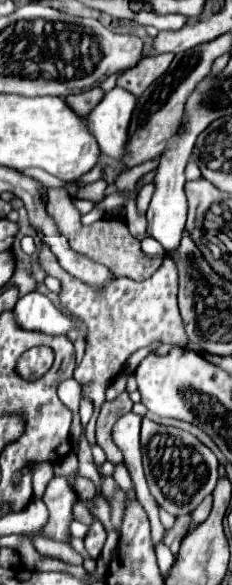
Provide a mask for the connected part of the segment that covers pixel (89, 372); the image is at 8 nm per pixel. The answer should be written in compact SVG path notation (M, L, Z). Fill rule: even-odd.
M48 246L42 248L40 264L42 268L58 278L62 282L60 302L66 308L68 314L80 318L88 332L86 332L86 354L82 364L74 370L74 378L84 384L82 390L86 396L94 400L94 414L86 426L86 438L88 442L96 442L94 438L94 426L96 418L100 414L100 406L104 404L104 392L110 386L110 382L116 378L116 374L122 370L124 360L138 348L146 348L152 342L172 344L172 346L186 346L188 334L184 330L184 322L178 312L178 268L172 262L172 258L164 258L162 266L144 282L136 282L130 278L118 278L112 284L108 284L102 292L96 292L94 288L86 286L84 282L72 278L68 272L64 272L56 260L54 254L50 254Z

